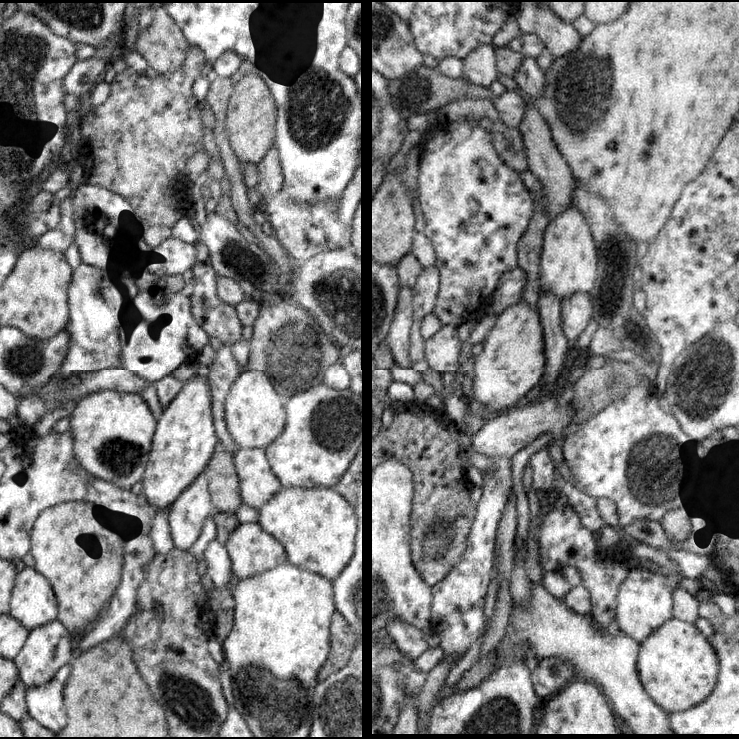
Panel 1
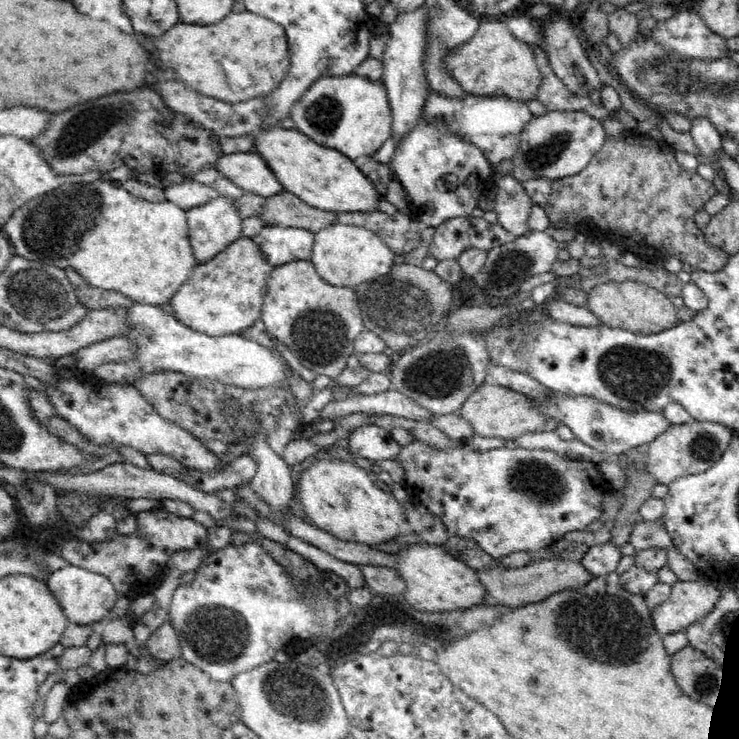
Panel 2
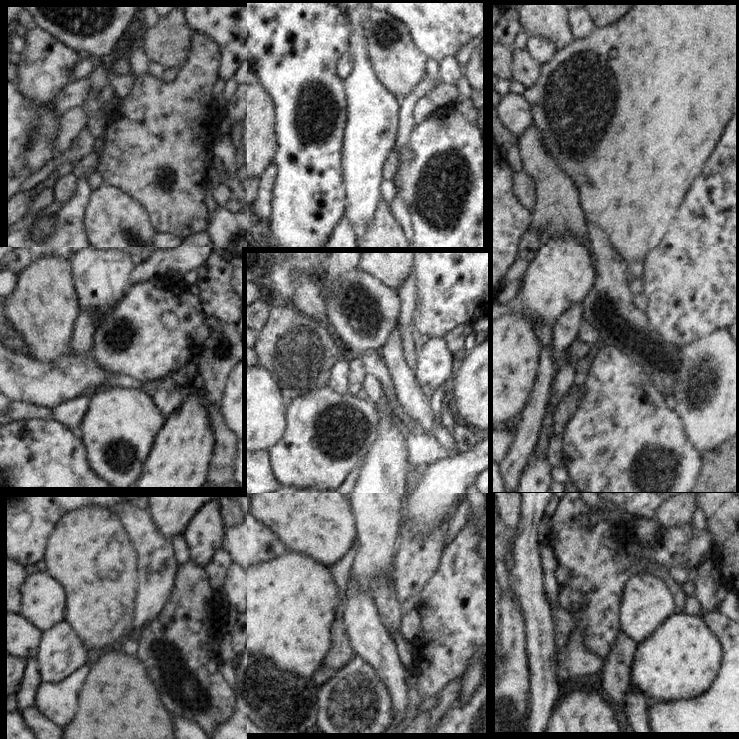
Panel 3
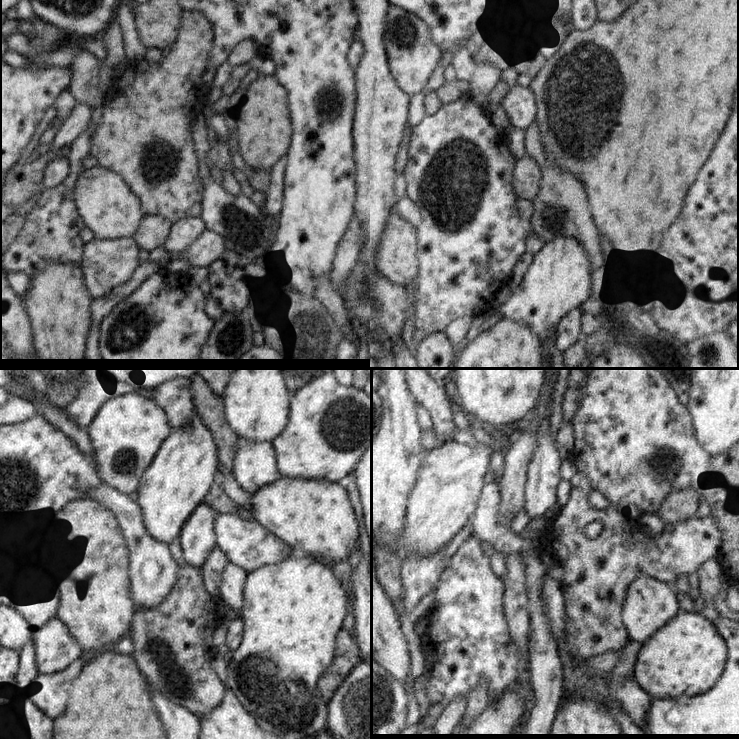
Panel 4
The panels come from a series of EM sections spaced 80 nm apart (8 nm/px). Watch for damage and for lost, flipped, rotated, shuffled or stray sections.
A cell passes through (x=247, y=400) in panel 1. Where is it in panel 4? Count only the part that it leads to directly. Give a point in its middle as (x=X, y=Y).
(x=257, y=402)

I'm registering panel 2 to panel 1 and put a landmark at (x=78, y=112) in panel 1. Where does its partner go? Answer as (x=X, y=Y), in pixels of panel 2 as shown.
(x=675, y=138)

